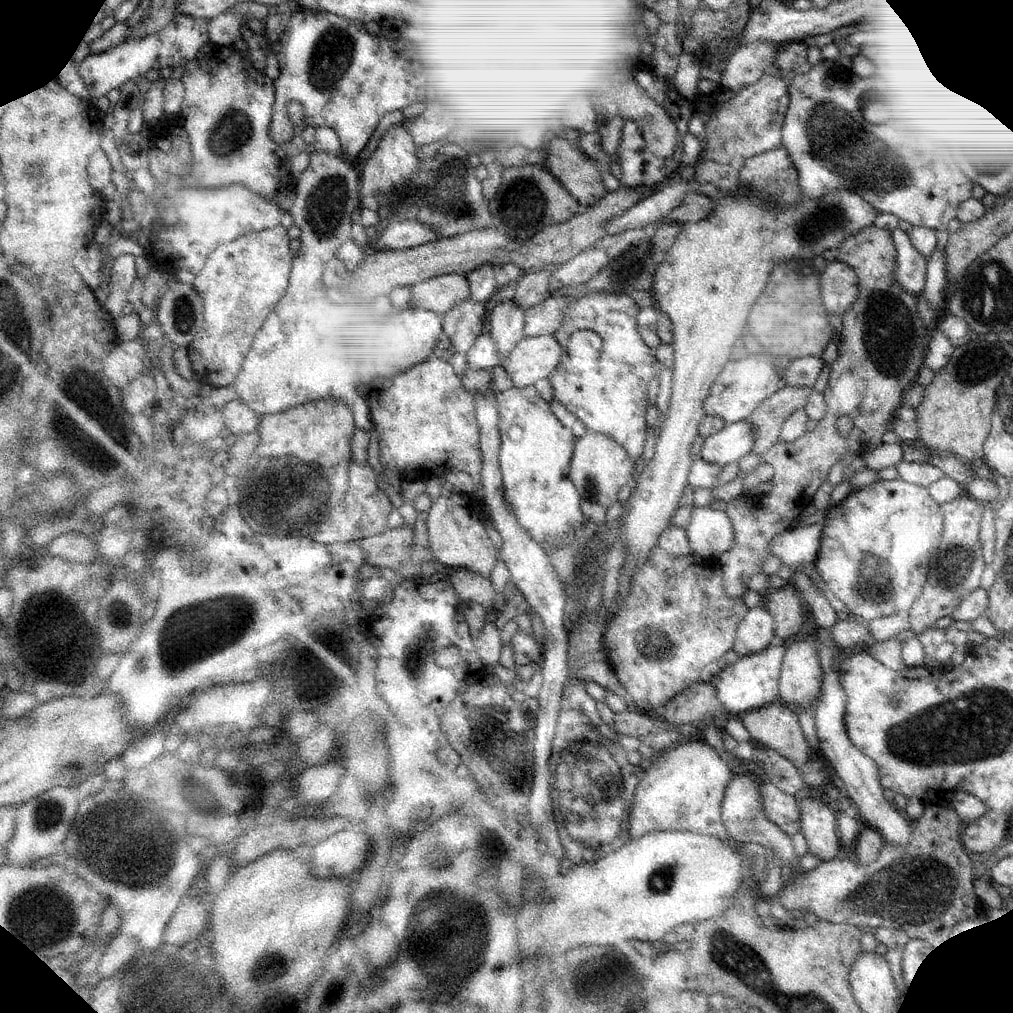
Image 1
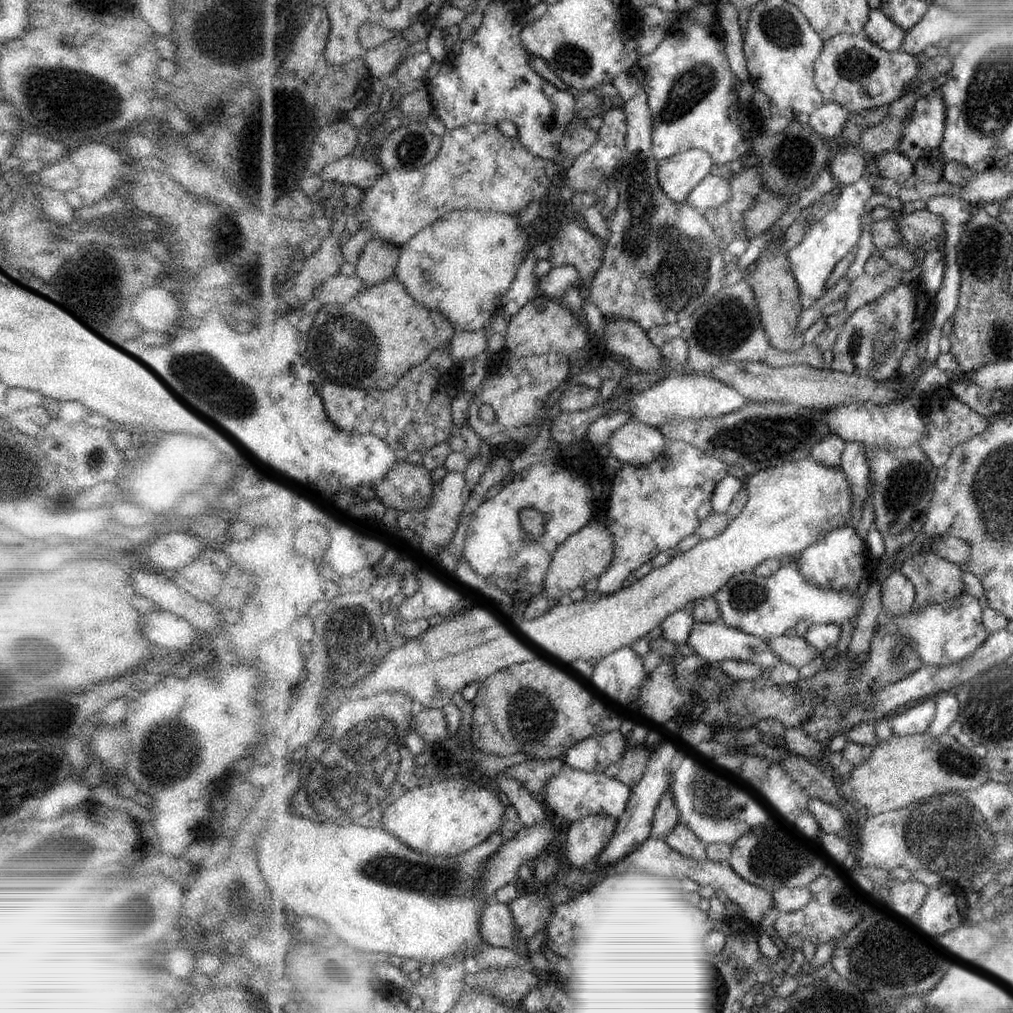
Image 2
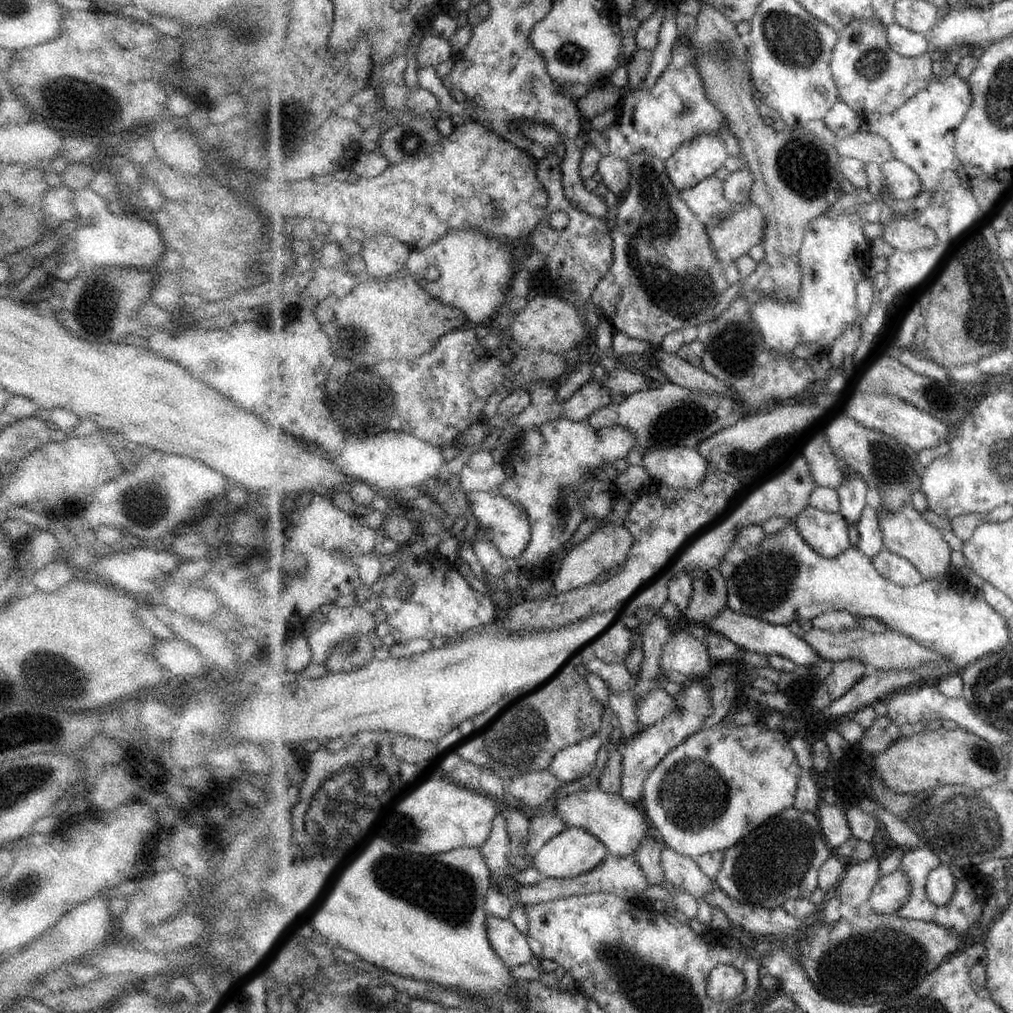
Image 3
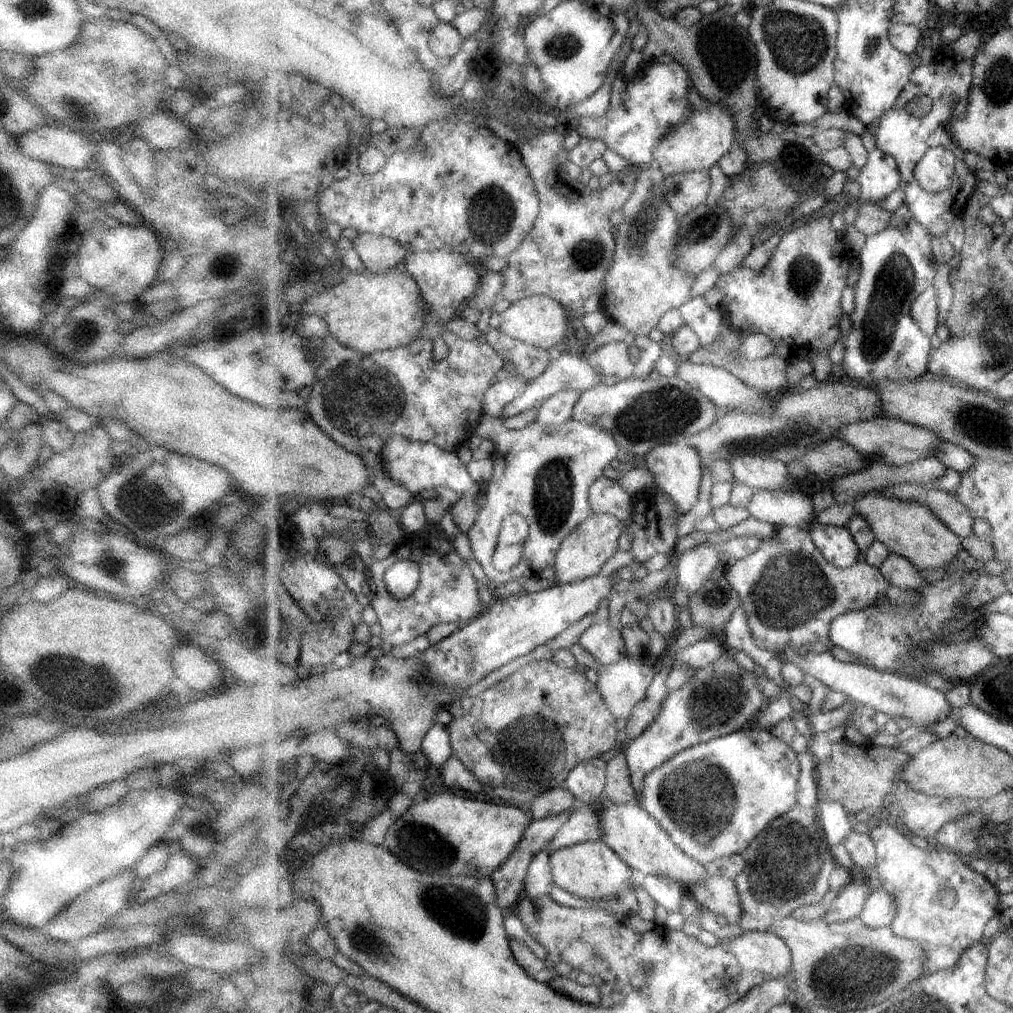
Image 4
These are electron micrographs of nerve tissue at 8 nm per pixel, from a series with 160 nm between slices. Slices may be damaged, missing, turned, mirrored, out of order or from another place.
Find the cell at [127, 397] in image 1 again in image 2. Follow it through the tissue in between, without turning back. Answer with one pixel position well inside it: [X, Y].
[365, 172]

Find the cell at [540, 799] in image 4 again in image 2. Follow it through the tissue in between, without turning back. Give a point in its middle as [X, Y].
[534, 775]

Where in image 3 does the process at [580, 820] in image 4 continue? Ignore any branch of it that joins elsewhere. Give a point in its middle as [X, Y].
[544, 829]

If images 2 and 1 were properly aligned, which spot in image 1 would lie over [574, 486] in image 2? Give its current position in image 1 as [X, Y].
[537, 429]

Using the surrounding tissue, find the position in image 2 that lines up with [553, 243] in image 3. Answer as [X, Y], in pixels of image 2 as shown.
[544, 246]

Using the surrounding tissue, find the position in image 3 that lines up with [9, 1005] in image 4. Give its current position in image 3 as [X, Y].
[14, 1010]

